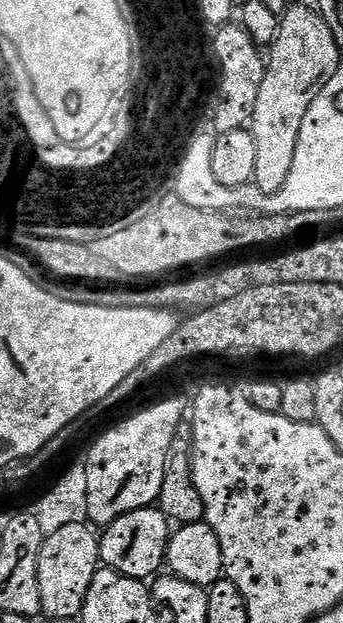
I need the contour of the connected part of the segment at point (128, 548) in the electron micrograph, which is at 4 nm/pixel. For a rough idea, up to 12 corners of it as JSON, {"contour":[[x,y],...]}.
{"contour":[[157,506],[121,514],[99,536],[102,567],[144,582],[167,558]]}

